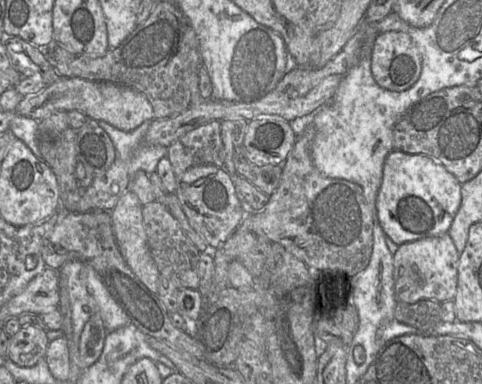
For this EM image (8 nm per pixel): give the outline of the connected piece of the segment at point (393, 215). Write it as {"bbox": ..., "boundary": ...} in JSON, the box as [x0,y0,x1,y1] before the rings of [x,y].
{"bbox":[376,151,461,245],"boundary":[[[391,151],[383,166],[376,214],[385,235],[397,245],[448,233],[461,204],[461,183],[443,165],[425,155]]]}

